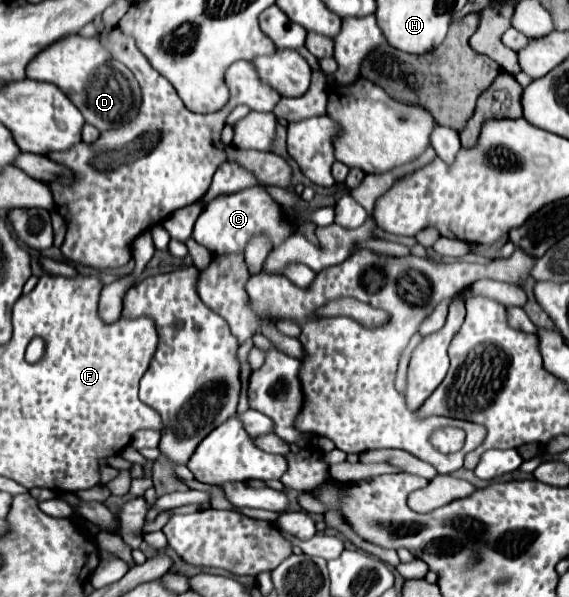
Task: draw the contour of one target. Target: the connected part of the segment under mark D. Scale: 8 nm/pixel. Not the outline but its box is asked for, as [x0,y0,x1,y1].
[27,35,141,131]

